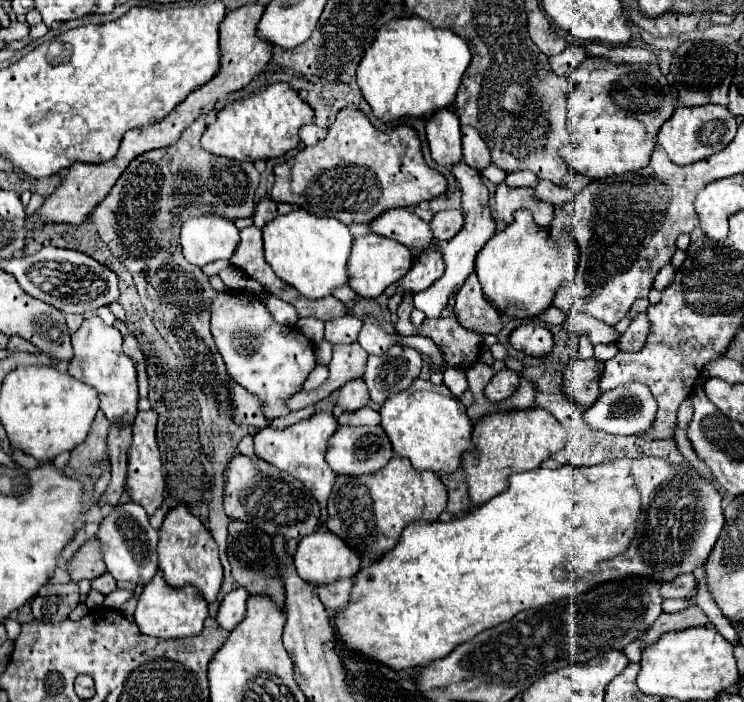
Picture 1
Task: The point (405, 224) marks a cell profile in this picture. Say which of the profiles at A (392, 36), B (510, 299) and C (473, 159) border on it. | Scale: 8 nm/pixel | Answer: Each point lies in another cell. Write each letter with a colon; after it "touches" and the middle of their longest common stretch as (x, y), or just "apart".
A: apart
B: apart
C: apart

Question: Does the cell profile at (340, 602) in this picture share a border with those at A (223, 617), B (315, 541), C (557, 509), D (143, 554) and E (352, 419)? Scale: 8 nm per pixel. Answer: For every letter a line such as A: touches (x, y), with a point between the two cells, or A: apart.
A: apart
B: touches (334, 580)
C: touches (348, 598)
D: apart
E: apart

